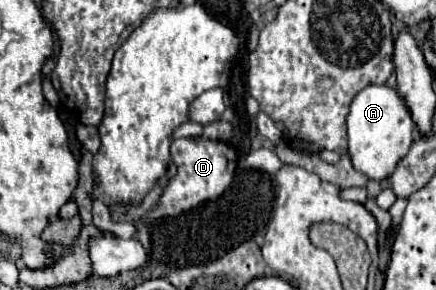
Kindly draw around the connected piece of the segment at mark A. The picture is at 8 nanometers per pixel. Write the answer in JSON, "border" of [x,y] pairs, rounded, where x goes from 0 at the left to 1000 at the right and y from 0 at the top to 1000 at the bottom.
{"border":[[[844,293],[839,307],[830,307],[803,362],[794,438],[798,534],[807,548],[812,583],[858,624],[876,624],[899,603],[950,486],[945,397],[931,376],[913,314],[894,307],[890,293]]]}

